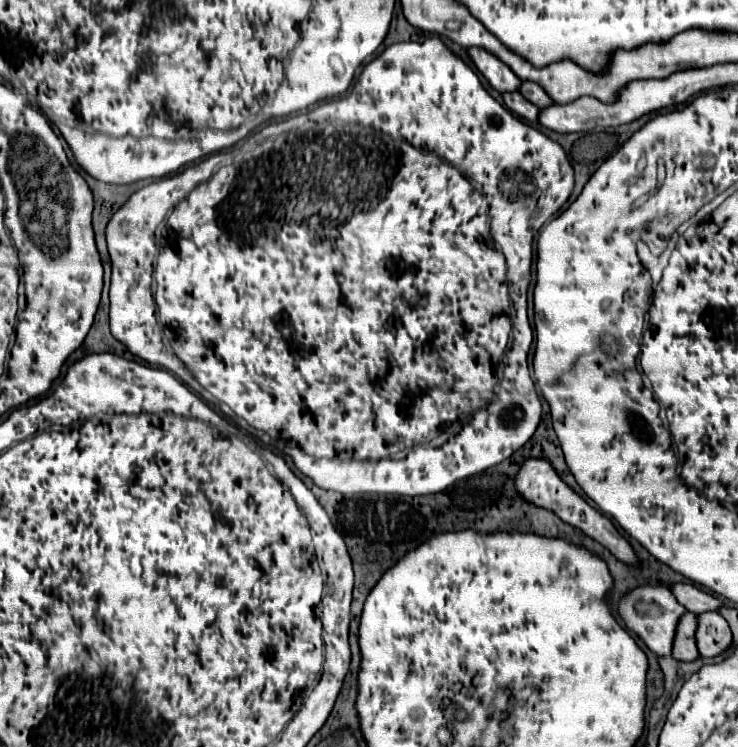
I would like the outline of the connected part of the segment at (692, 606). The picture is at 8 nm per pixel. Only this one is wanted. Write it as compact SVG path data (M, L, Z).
M675 584L671 586L671 592L675 594L675 598L689 608L689 612L695 614L703 614L703 612L717 612L721 608L721 600L699 590L693 584Z

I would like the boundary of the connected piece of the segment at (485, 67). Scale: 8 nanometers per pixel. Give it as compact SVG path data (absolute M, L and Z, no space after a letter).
M469 48L467 52L469 52L471 60L475 62L477 70L487 78L487 82L491 84L493 90L497 90L501 94L519 90L521 80L499 58L491 56L487 50L481 50L481 48Z

